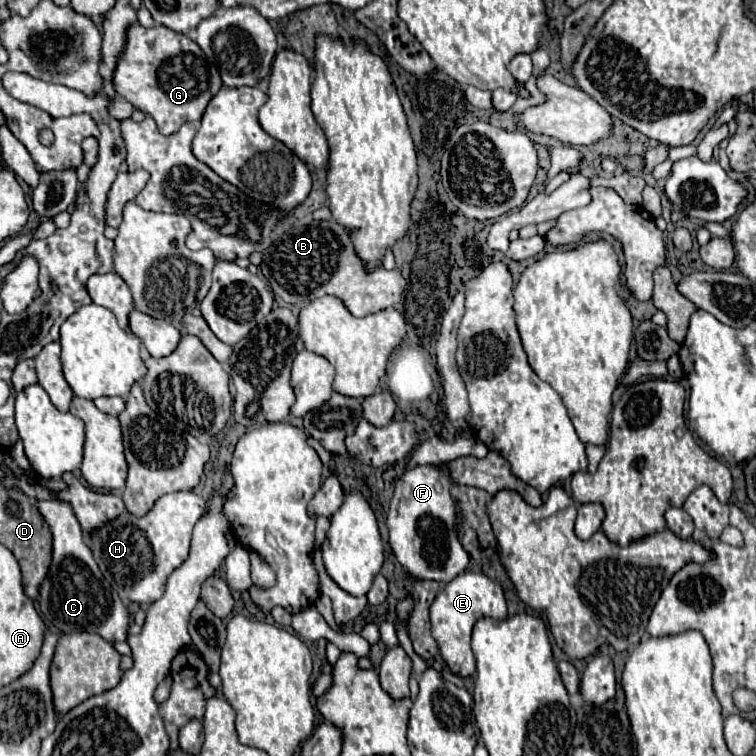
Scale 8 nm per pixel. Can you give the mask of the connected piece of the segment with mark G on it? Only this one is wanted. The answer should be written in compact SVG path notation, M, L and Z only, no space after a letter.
M137 22L127 28L125 46L113 70L113 88L135 110L149 114L161 134L175 134L181 124L201 120L209 100L221 86L223 82L215 64L207 62L203 50L187 36L165 26L143 28Z

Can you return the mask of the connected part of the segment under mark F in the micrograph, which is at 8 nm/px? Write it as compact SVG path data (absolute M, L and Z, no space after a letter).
M433 464L415 466L395 482L395 494L387 514L389 544L395 558L415 578L451 582L469 564L469 556L457 538L455 502L449 494L451 484L453 478L447 468Z

